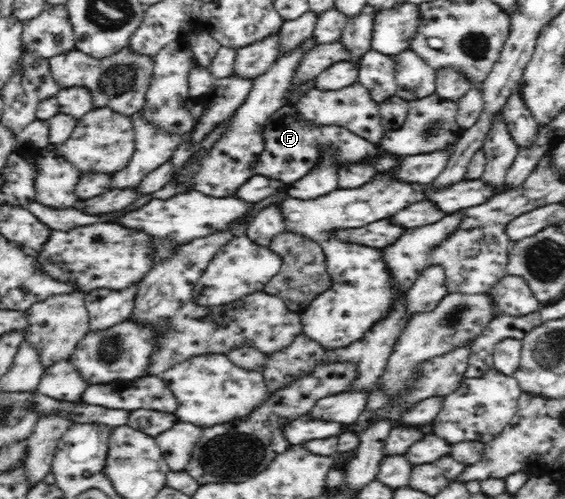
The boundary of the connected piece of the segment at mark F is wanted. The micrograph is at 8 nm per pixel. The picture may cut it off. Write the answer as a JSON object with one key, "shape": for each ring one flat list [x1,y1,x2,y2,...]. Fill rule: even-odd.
{"shape":[[293,104,283,105,278,108,267,120,267,124,263,126,263,153,260,154,258,162,254,165,256,175,261,175,285,183,287,186,299,180,301,176,305,176,313,166,317,167,317,160,320,158,323,148,332,148,336,150,335,158,337,164,351,164,351,162,361,162,367,158,375,158,375,168,379,172,383,170,391,170,391,168,400,168,401,156,393,154,385,154,380,156,382,152,379,144,373,144,353,134,346,128,339,126,319,126,306,122,304,118,298,116,297,109]]}

